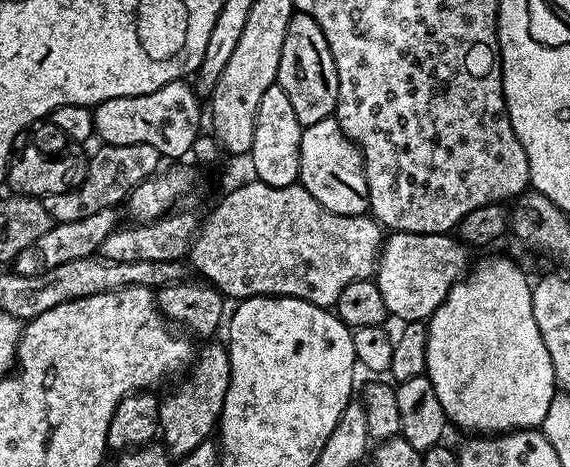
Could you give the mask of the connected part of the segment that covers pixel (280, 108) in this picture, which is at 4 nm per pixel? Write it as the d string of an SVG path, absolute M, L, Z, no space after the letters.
M277 83L272 84L263 93L255 118L255 142L251 153L252 175L267 186L291 186L298 183L301 174L302 131L299 118L295 118L295 109L291 107L287 94L283 94Z

